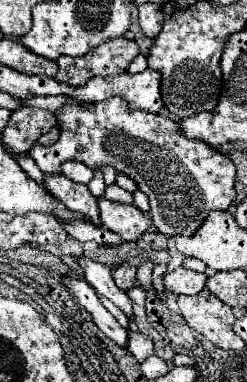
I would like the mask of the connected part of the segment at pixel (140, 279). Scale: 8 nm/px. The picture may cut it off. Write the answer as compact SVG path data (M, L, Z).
M141 261L139 263L139 267L137 267L137 287L141 287L141 289L151 289L153 287L153 283L151 283L151 275L153 275L153 269L155 269L155 261Z

